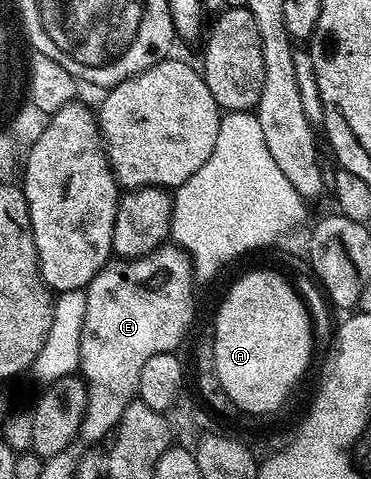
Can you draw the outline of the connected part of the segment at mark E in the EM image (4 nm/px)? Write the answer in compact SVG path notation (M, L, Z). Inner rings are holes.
M170 243L142 257L111 260L90 280L84 290L86 306L78 355L78 369L86 387L86 410L78 431L79 442L86 445L105 442L117 429L124 407L138 397L140 371L144 371L144 363L148 363L152 355L172 353L179 348L177 345L185 339L194 321L194 280L196 274L189 256Z

